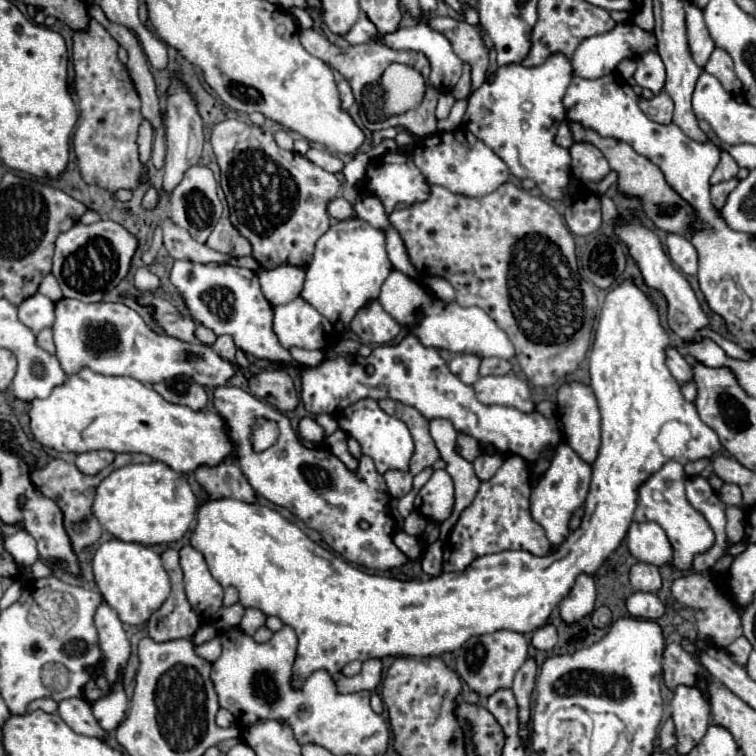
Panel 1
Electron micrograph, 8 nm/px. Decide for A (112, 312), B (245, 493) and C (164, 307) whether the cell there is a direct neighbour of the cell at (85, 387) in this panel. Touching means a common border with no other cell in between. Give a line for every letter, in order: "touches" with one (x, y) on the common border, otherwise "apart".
A: touches (111, 375)
B: touches (214, 465)
C: apart

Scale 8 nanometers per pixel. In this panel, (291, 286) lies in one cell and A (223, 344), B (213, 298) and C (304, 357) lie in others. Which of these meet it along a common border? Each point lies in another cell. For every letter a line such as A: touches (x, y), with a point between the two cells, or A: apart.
A: apart
B: touches (262, 292)
C: apart

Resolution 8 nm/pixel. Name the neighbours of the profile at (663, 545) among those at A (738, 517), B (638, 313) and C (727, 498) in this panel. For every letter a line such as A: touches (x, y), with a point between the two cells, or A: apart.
A: apart
B: touches (626, 532)
C: apart

